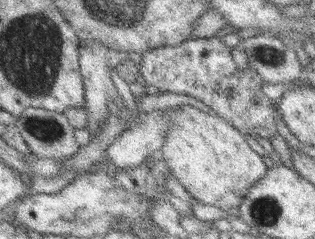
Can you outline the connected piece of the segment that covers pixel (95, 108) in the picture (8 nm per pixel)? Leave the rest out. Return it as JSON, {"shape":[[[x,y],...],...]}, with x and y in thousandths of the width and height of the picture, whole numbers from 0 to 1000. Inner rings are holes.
{"shape":[[[279,176],[251,192],[251,243],[244,255],[254,322],[263,347],[267,385],[267,464],[276,481],[276,519],[267,540],[286,556],[286,577],[295,577],[308,531],[349,481],[337,456],[337,431],[359,423],[375,406],[368,368],[349,335],[349,297],[381,264],[406,264],[403,218],[371,218],[359,205],[343,205],[317,176]]]}

